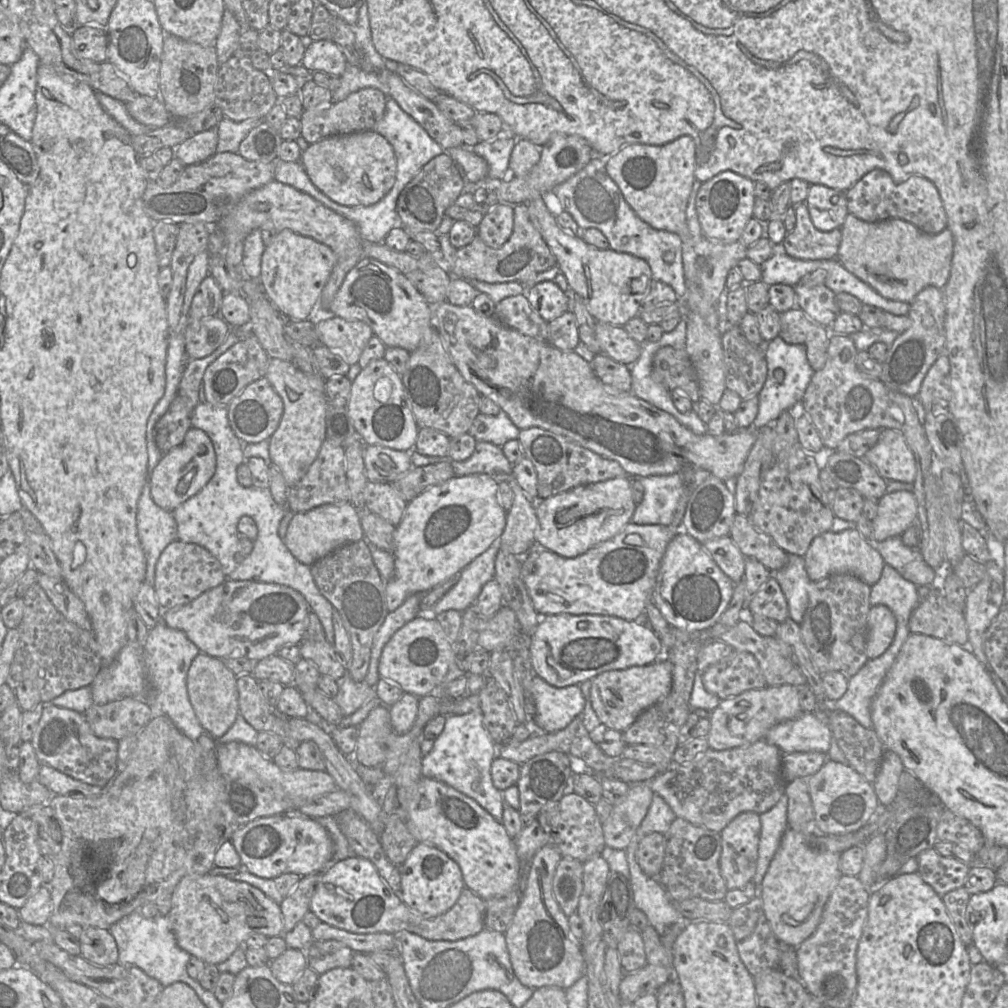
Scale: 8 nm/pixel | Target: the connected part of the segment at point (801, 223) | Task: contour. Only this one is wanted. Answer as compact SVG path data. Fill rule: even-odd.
M806 203L795 208L796 224L782 242L782 251L802 260L835 259L842 239L841 228L818 230L812 223Z

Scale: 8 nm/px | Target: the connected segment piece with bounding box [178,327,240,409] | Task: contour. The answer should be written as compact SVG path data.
M231 327L225 341L213 353L203 358L188 360L178 394L184 398L190 409L194 409L201 402L201 385L207 367L239 340L239 335Z

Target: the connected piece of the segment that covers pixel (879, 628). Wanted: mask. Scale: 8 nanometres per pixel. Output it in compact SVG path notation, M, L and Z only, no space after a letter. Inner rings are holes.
M876 605L870 608L866 642L868 659L880 657L888 649L894 639L896 626L896 618L887 606Z

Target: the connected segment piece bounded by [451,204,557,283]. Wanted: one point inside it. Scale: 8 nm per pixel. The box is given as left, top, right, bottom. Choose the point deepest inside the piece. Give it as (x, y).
(525, 254)

